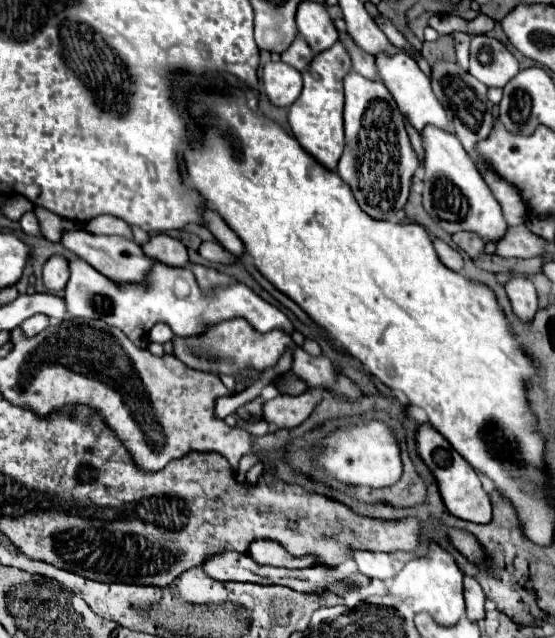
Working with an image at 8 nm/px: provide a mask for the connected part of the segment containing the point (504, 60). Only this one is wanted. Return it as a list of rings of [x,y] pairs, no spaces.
[[[475,36],[469,48],[469,74],[485,86],[503,88],[519,72],[517,58],[493,36]]]

